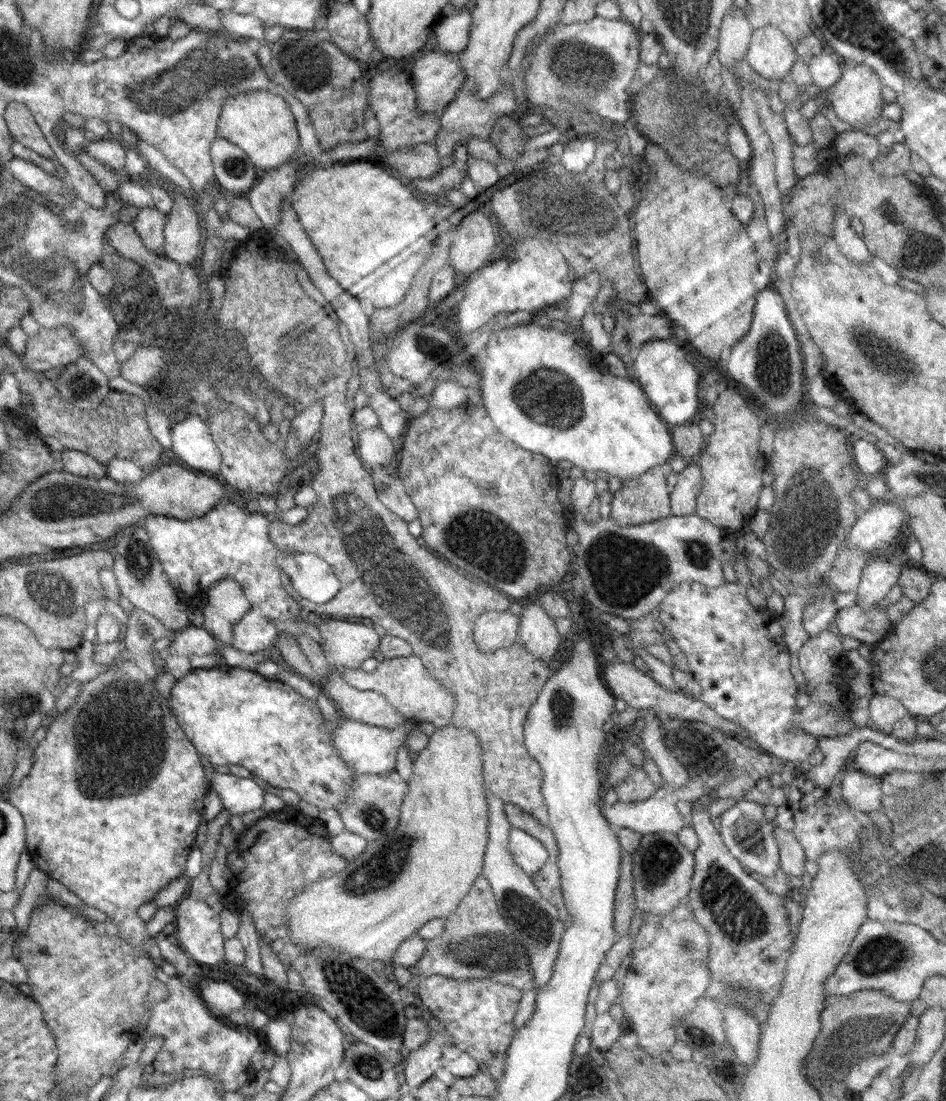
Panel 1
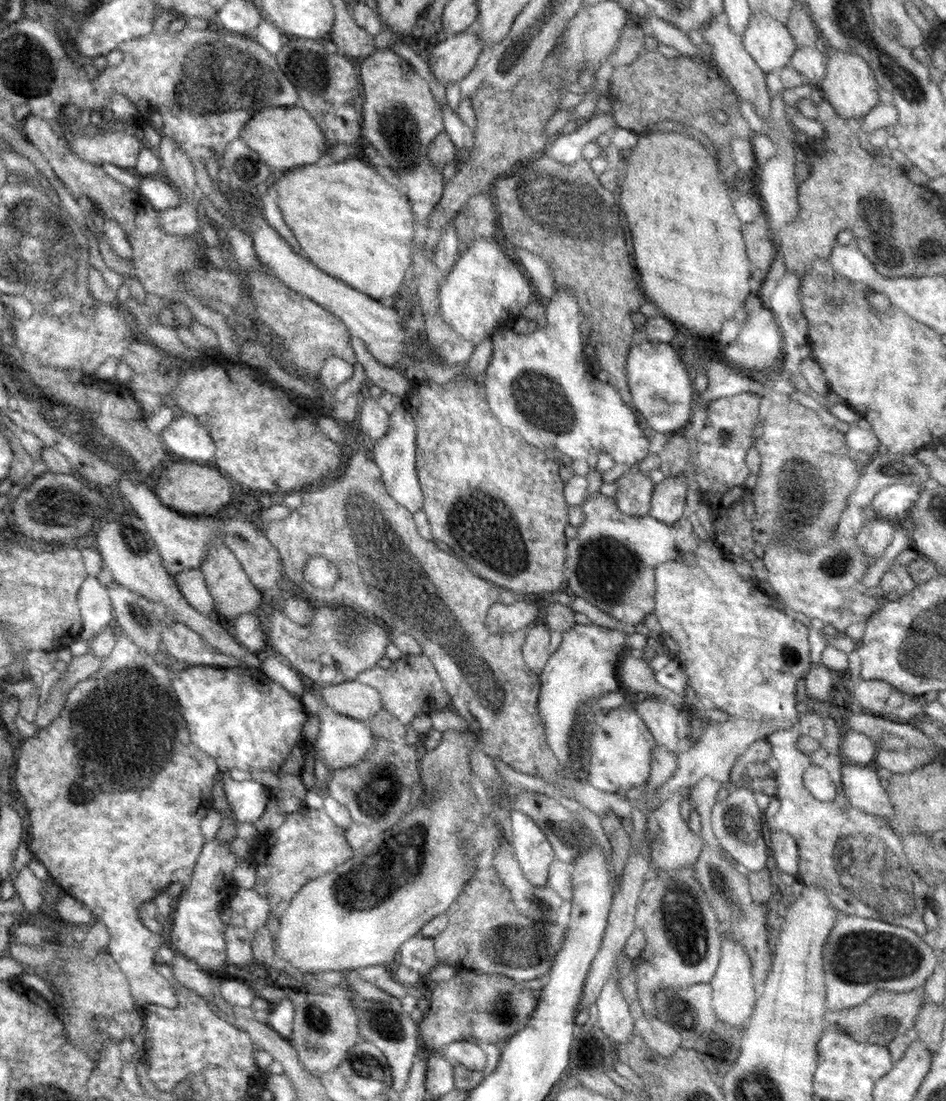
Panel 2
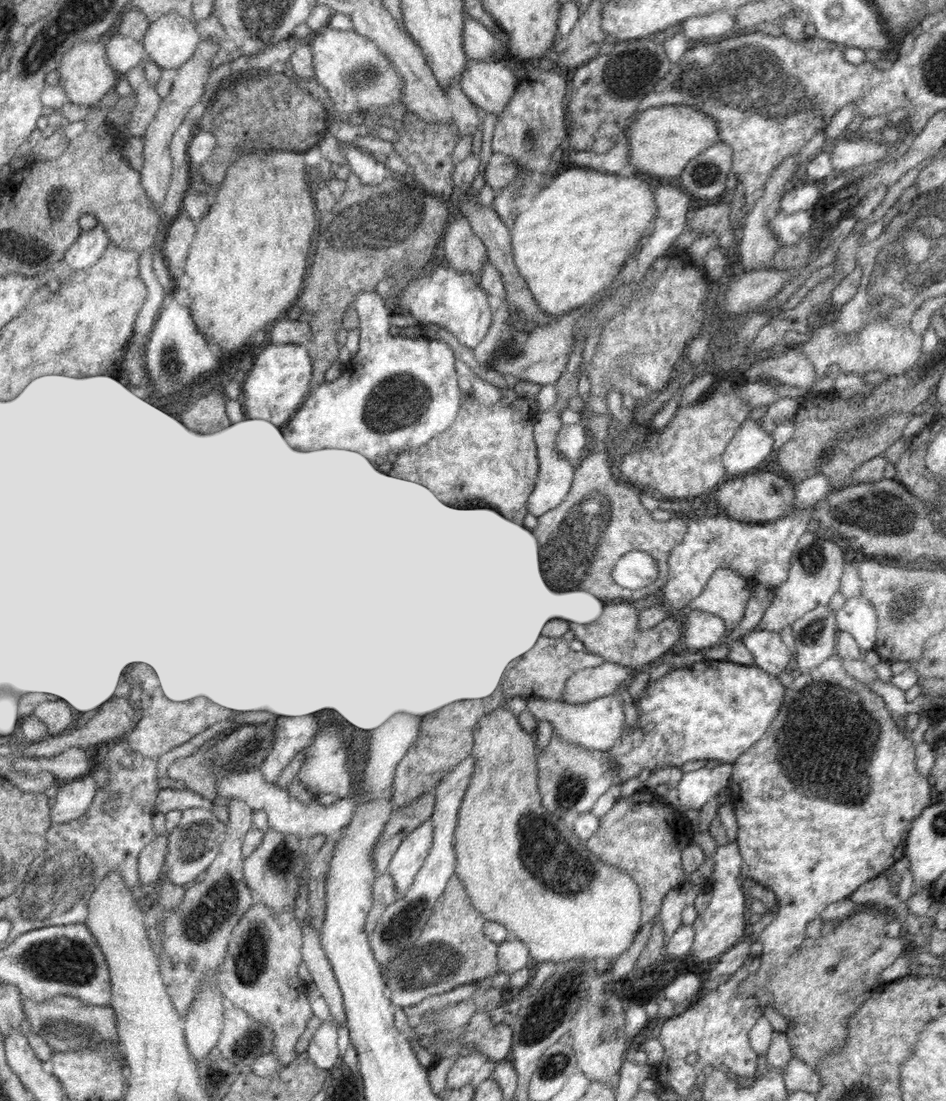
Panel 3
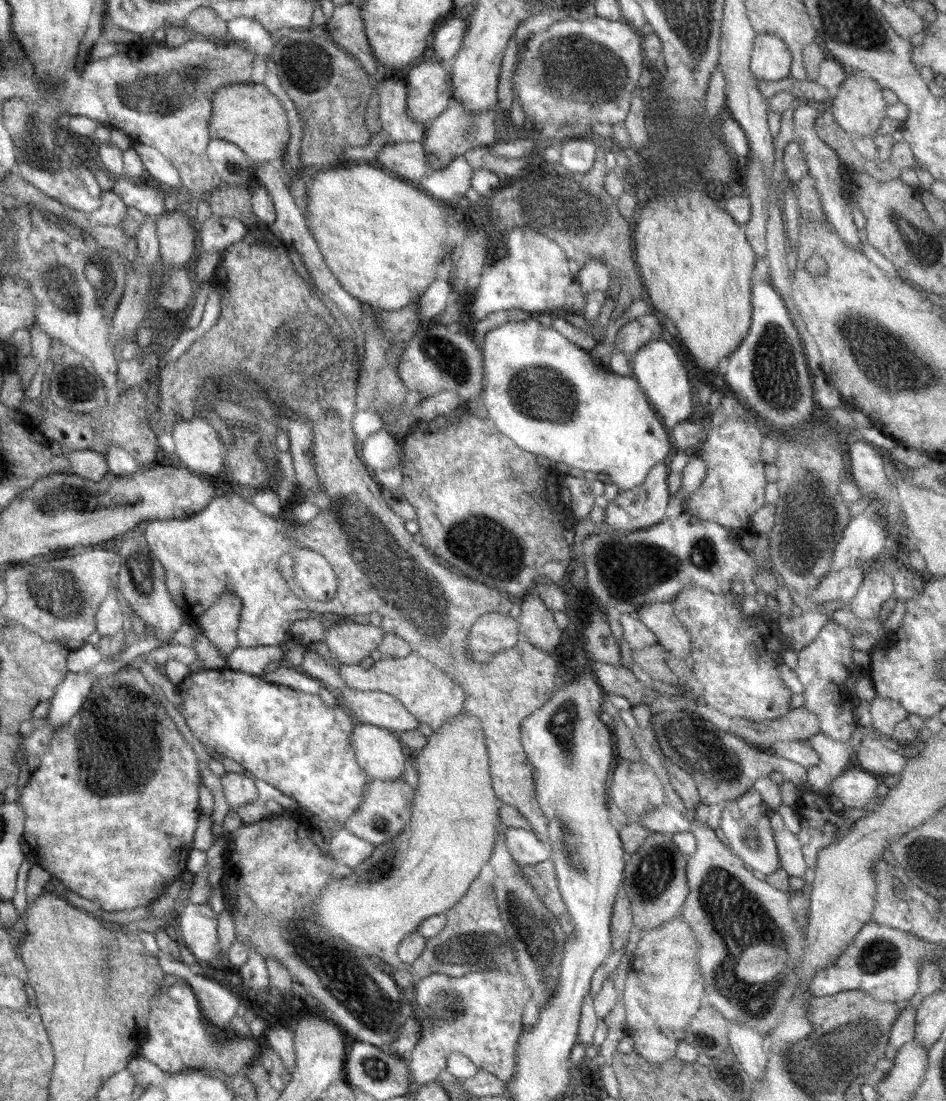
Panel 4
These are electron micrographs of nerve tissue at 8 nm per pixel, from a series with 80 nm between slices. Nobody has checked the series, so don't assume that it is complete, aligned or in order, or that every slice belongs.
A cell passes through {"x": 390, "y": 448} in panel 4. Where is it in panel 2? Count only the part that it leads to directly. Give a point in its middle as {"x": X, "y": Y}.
{"x": 375, "y": 423}

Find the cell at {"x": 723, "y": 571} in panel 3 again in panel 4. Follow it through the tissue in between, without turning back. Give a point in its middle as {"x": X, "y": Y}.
{"x": 219, "y": 624}

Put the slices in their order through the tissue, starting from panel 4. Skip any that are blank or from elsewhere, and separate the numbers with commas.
4, 1, 3, 2

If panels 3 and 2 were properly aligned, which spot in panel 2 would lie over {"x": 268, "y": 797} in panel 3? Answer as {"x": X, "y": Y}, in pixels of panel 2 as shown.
{"x": 675, "y": 782}

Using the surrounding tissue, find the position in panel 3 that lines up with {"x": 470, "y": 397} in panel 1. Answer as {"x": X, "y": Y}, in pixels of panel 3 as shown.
{"x": 473, "y": 401}

